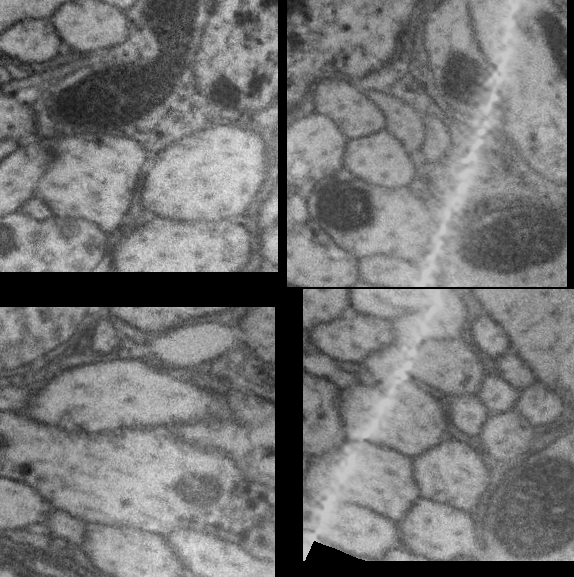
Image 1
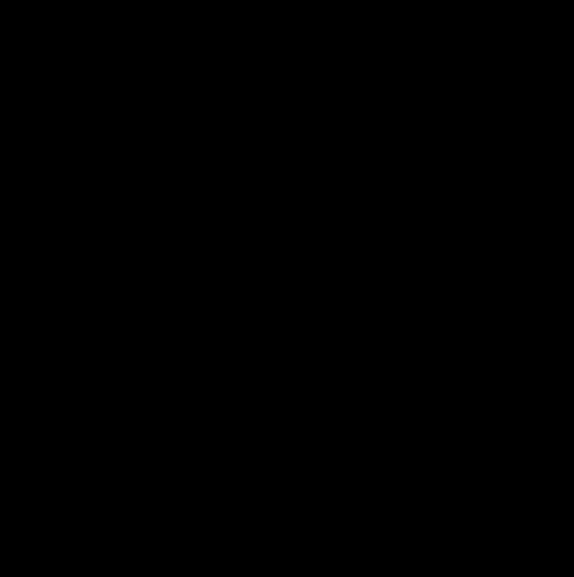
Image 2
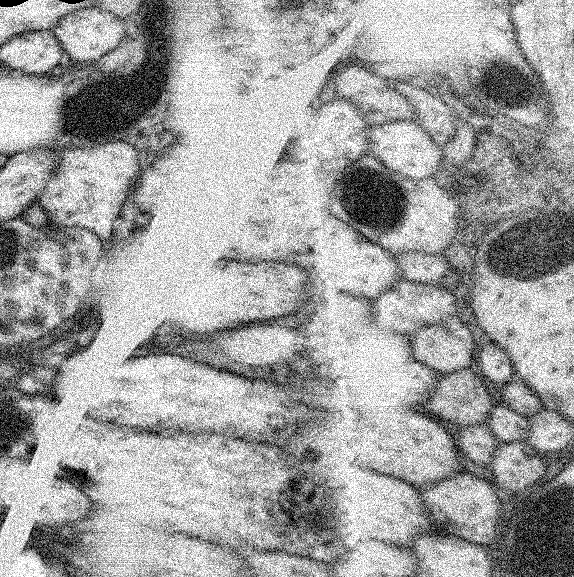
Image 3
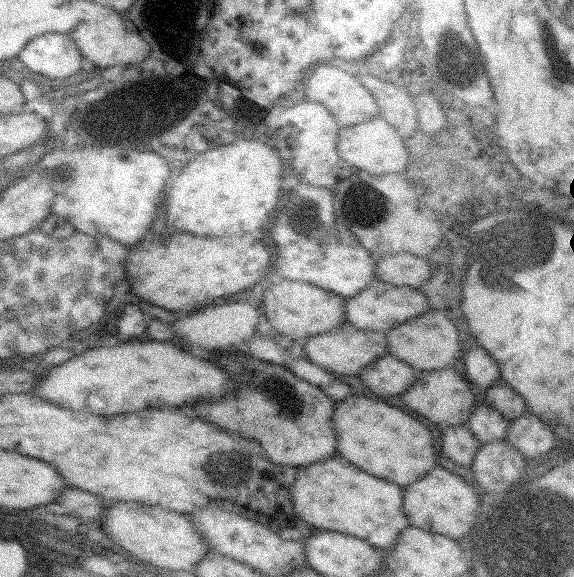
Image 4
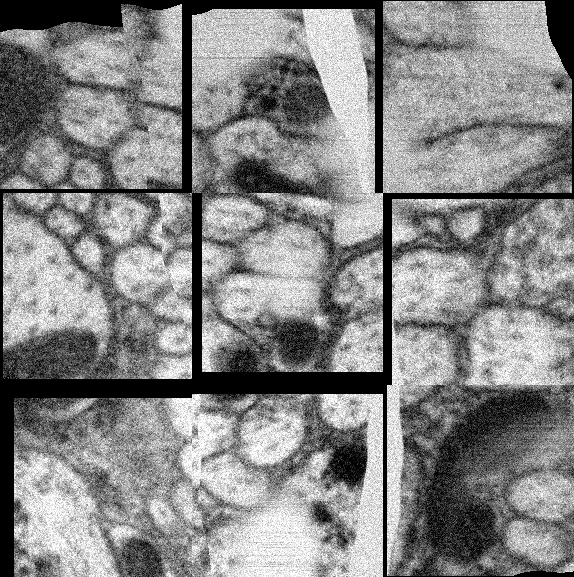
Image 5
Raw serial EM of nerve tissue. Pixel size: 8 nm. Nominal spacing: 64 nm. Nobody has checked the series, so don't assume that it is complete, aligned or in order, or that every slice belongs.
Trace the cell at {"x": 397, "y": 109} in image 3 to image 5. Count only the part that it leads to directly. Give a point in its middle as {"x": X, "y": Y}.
{"x": 228, "y": 478}

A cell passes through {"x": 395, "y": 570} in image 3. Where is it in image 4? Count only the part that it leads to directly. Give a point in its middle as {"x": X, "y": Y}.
{"x": 339, "y": 557}

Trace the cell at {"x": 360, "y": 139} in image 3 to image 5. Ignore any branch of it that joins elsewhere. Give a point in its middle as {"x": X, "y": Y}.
{"x": 271, "y": 431}

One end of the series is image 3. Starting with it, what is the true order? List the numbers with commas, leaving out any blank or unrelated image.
3, 1, 4, 5

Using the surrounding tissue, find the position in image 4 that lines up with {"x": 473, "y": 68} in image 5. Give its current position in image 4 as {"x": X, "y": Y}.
{"x": 101, "y": 473}

